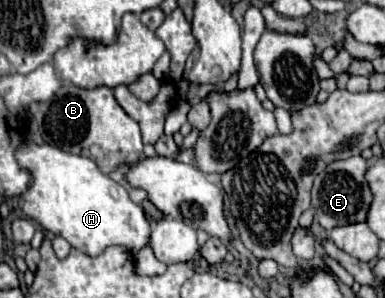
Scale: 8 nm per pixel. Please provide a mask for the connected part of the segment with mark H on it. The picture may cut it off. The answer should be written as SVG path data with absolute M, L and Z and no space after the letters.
M24 140L16 148L16 160L20 168L32 174L28 190L18 196L18 206L44 230L66 238L74 248L90 256L102 254L112 244L122 244L136 254L148 244L150 224L142 206L134 204L126 188L102 174L90 158L62 152L50 144Z

